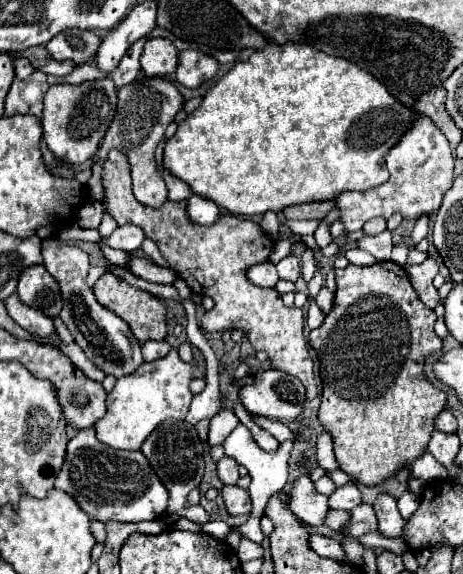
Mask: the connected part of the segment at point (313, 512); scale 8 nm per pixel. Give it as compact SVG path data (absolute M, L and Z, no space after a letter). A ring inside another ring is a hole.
M300 476L290 490L290 508L292 512L312 528L324 526L328 514L328 498L314 490L314 484L308 476Z

